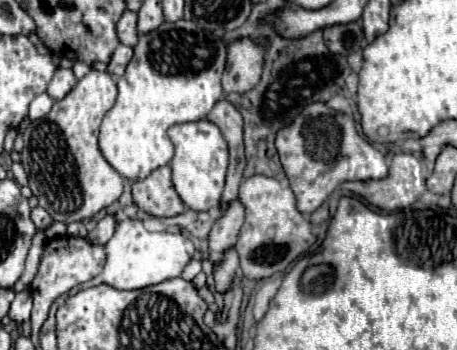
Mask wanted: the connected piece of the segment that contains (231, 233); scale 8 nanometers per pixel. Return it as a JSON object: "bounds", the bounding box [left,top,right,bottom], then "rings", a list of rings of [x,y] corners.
{"bounds":[208,201,244,265],"rings":[[[232,201],[226,213],[214,223],[208,235],[208,251],[212,265],[222,263],[224,253],[236,245],[242,223],[244,223],[244,207],[240,201]]]}

